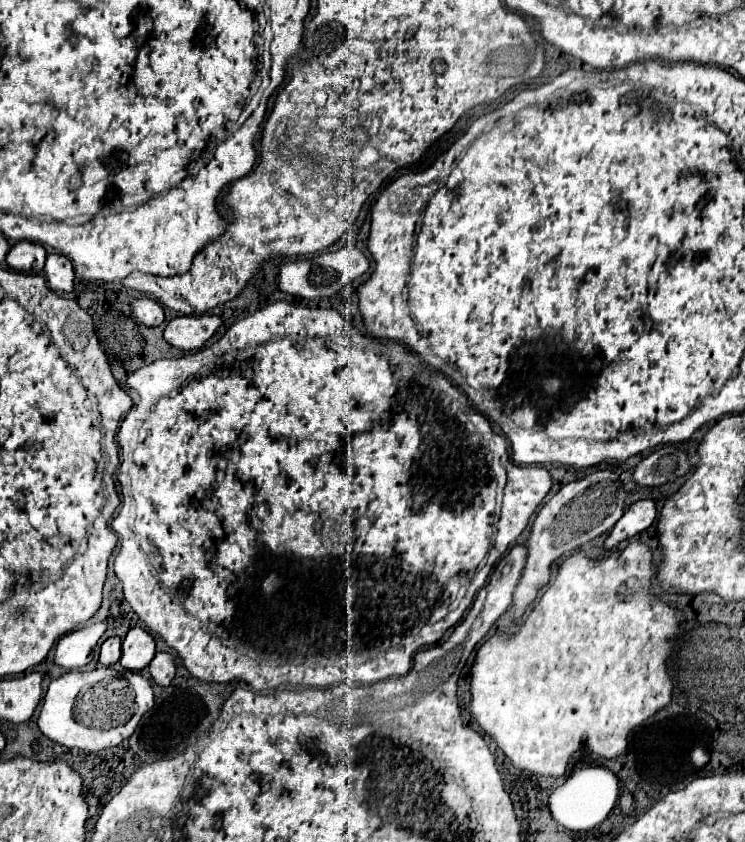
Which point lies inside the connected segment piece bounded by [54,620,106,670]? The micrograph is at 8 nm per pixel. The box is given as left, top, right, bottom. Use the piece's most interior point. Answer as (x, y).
(73, 651)

